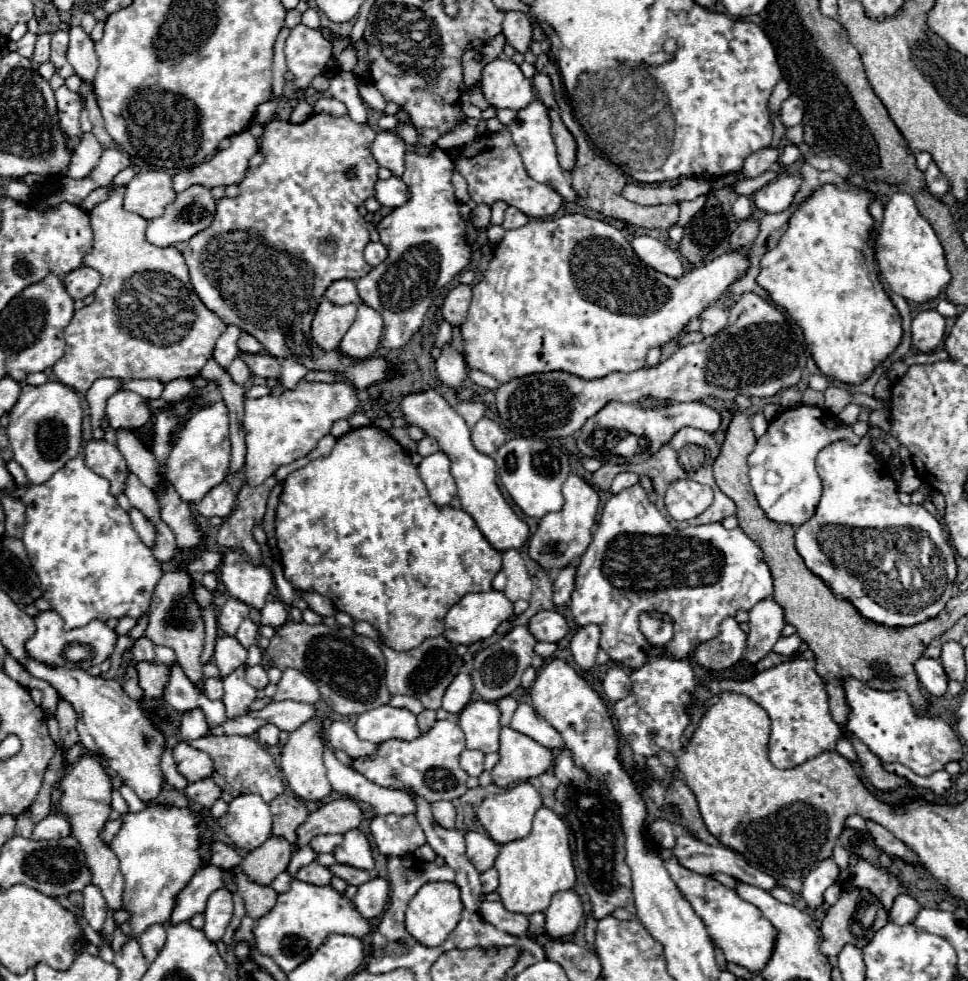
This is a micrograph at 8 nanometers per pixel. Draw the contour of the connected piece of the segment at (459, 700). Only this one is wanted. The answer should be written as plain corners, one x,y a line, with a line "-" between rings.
458,673
454,677
454,681
448,685
444,699
442,699
442,707
448,713
460,713
462,707
468,705
470,701
470,693
472,693
472,679
466,673

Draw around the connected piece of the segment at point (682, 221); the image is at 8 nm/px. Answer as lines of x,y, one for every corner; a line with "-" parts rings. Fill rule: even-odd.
698,197
698,199
694,199
694,201
686,201
686,203
682,203
680,205
680,217
678,217
678,221
676,221
676,225
686,225
686,221
688,219
692,219
700,209
702,209
702,203
706,201
706,197

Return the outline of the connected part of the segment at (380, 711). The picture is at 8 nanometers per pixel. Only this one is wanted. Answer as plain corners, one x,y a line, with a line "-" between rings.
382,705
358,715
356,733
364,741
382,743
386,739
416,739
418,737
416,715
408,709
396,709
390,705

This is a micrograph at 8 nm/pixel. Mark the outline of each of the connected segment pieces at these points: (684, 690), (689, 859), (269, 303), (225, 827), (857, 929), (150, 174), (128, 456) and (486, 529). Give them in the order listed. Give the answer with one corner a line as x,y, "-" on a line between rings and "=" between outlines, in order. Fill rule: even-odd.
654,649
644,667
632,671
632,693
614,703
614,715
620,723
620,733
627,738
634,737
634,746
630,746
632,751
645,757
653,756
656,747
680,751
682,733
690,723
688,709
692,705
692,691
696,687
696,679
688,661
660,657
658,653
660,649
=
692,835
676,837
676,845
672,849
678,863
694,873
712,875
712,873
726,873
736,879
746,879
746,883
754,883
766,891
776,887
776,879
764,871
754,869
744,861
740,853
730,847
718,845
712,847
=
314,113
298,125
280,119
270,121
264,127
264,135
258,139
266,161
246,173
246,179
238,185
240,195
236,199
222,197
218,201
218,211
212,225
206,231
194,235
194,239
188,241
188,249
184,251
196,295
226,325
236,325
256,337
272,357
294,357
306,369
332,373
340,371
358,389
366,389
376,381
390,377
394,367
382,357
356,361
342,357
340,351
322,351
310,337
310,323
316,315
316,307
322,301
324,291
332,281
356,281
372,269
362,257
362,251
368,243
368,231
366,221
358,213
358,207
366,197
374,195
374,183
378,179
378,163
370,155
370,143
374,137
376,133
368,125
354,123
348,115
334,117
326,113
-
350,167
356,169
356,177
352,179
346,177
=
260,795
236,797
218,823
230,843
242,851
256,849
272,835
272,815
=
844,889
838,903
828,909
822,921
820,951
824,955
838,955
838,951
846,943
854,943
856,947
862,949
874,937
874,933
882,929
886,923
888,923
888,913
876,895
872,895
868,889
=
140,171
124,185
124,209
154,219
162,215
166,203
176,197
170,187
170,173
166,171
=
116,429
116,447
118,451
124,455
128,467
134,471
134,475
140,477
140,481
154,489
158,483
158,461
154,459
154,455
150,451
146,451
146,447
142,445
142,441
138,439
138,435
130,429
=
428,389
404,395
400,399
400,411
408,425
416,425
426,435
434,437
440,445
440,451
448,455
452,463
450,473
458,485
458,499
462,501
462,509
472,515
472,519
478,523
480,531
492,543
492,547
498,551
524,547
530,535
528,525
522,519
518,519
512,507
504,501
496,485
496,463
488,455
476,451
476,447
470,441
470,429
466,421
450,407
450,403
436,389

